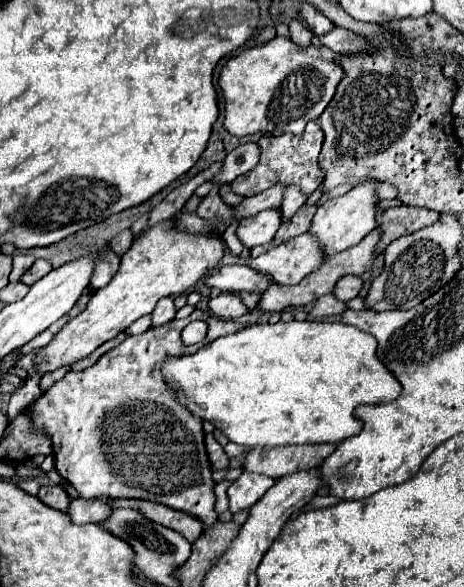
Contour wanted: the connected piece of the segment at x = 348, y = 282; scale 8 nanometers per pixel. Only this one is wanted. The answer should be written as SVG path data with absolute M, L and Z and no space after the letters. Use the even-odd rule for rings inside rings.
M346 275L346 277L342 277L342 279L336 283L332 295L334 295L338 301L350 301L350 299L354 299L354 297L360 293L360 289L362 289L362 279L356 277L356 275Z

